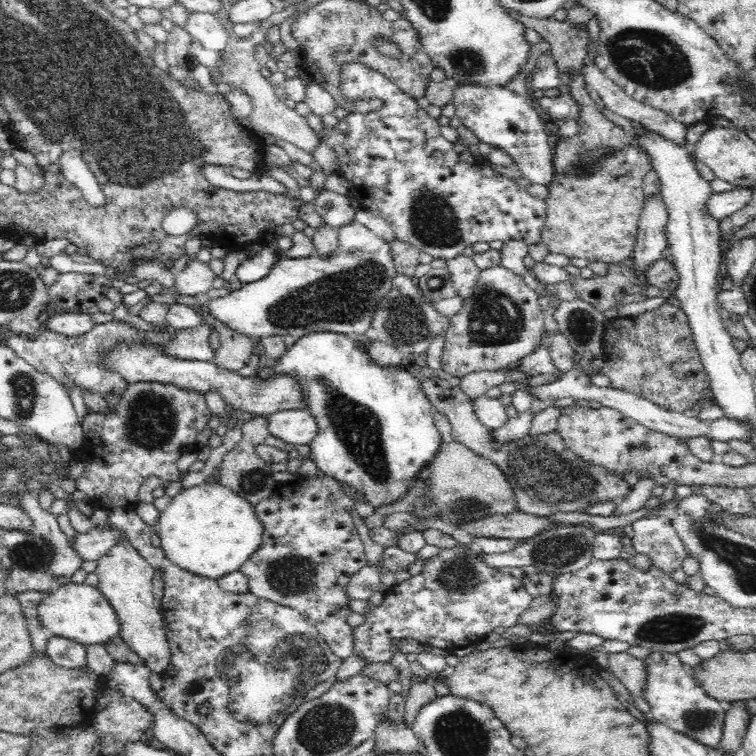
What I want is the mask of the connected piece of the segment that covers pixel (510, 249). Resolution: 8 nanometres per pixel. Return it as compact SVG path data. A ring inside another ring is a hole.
M508 240L503 242L502 249L499 250L501 254L500 265L508 270L519 274L524 282L534 290L538 295L546 295L546 285L540 283L524 265L524 258L528 254L528 244L520 240Z

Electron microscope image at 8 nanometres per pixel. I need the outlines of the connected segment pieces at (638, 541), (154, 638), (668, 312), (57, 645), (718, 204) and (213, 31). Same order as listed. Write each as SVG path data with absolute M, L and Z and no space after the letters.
M662 511L648 513L636 520L628 533L633 542L631 551L644 554L653 561L654 567L666 574L683 568L684 560L689 558L685 543Z
M119 539L113 548L98 560L96 574L100 592L108 599L120 620L120 636L140 656L143 665L154 674L164 674L172 656L165 623L152 593L154 568L127 539Z
M666 295L666 300L661 306L655 310L646 311L640 316L614 316L608 330L604 332L603 359L604 364L598 371L600 374L608 376L612 388L634 393L652 401L664 410L681 413L691 409L710 388L708 373L703 367L701 356L695 345L695 337L691 331L688 317L675 296Z
M49 636L47 640L47 655L54 663L67 669L87 667L87 645L61 636Z
M735 187L721 193L713 192L706 204L706 211L719 222L722 218L744 208L750 200L752 200L752 189L750 187Z
M208 12L188 13L185 30L207 50L223 52L228 46L228 32L217 18Z

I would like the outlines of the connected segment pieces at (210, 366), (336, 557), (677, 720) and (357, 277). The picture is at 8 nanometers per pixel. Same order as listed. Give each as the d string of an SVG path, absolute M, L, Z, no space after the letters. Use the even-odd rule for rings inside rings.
M116 345L106 354L107 366L111 370L119 371L129 384L138 381L152 381L160 384L170 384L184 392L198 392L205 394L206 390L217 390L233 410L240 408L243 411L265 416L281 410L302 410L307 408L306 394L303 387L290 374L269 375L268 378L258 378L257 375L242 377L230 372L216 363L201 360L182 361L160 352L157 345Z
M320 469L316 472L316 478L302 478L301 481L281 485L272 492L272 496L255 504L256 515L264 524L264 536L260 548L244 562L240 571L248 579L250 593L298 610L317 629L332 652L345 659L354 650L355 628L347 622L348 615L352 612L348 605L351 598L344 588L348 580L368 564L360 534L348 510L354 508L356 502L365 502L365 498L357 494L356 490L349 489L349 486L324 475Z
M652 651L644 661L647 672L644 696L650 706L650 716L704 746L717 748L723 735L726 706L704 693L678 653Z
M356 220L337 229L338 248L329 258L317 258L316 254L306 258L278 258L265 278L257 282L244 283L239 290L231 290L223 297L209 299L201 297L200 310L250 338L264 338L279 334L290 334L295 339L310 333L335 332L345 335L364 336L370 333L372 316L380 300L393 288L394 278L399 276L394 265L391 244L368 230Z

